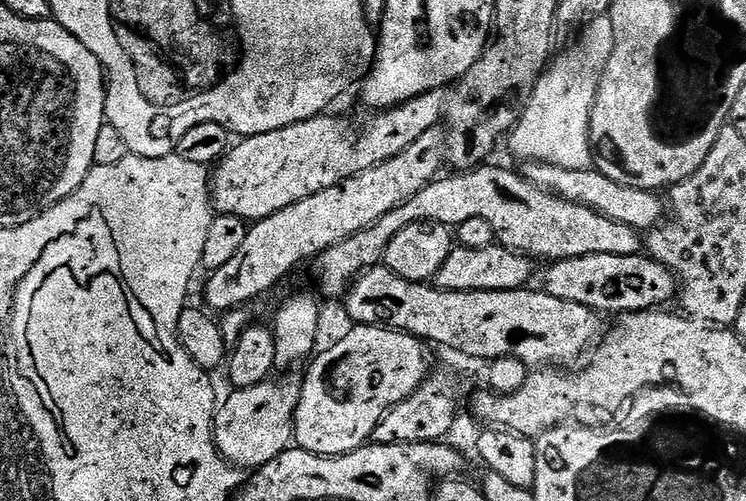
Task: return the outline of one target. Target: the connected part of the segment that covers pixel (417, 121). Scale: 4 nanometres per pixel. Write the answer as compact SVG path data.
M440 90L427 92L410 98L404 104L377 111L369 115L372 117L361 128L353 131L350 121L325 114L294 122L294 126L282 126L282 130L270 130L266 134L237 139L211 173L213 209L222 216L237 216L245 222L255 222L270 218L270 214L278 214L278 210L286 210L286 206L294 206L294 202L302 202L302 198L310 198L310 194L318 194L318 190L330 190L330 186L338 186L338 182L354 178L354 174L362 174L362 170L370 170L394 158L394 154L402 154L410 142L418 142L422 134L433 131L437 127L436 123L440 119L443 121L446 116L444 95Z

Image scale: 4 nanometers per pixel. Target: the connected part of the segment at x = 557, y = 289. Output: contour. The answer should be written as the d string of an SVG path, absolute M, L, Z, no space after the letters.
M588 254L582 258L566 258L547 265L544 272L543 291L549 292L554 298L562 298L562 302L578 302L578 306L591 308L597 314L604 312L647 312L659 309L668 299L675 297L678 292L676 276L666 266L652 259L647 254L623 256L622 254Z

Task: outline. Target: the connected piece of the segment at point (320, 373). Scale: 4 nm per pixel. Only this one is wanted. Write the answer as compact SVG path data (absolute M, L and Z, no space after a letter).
M357 324L349 329L337 344L330 345L324 353L321 351L315 357L307 365L308 373L303 373L302 376L300 401L294 414L292 434L295 447L310 454L341 456L364 447L372 439L374 426L378 426L378 422L382 422L385 414L394 410L398 402L410 398L410 394L422 387L430 375L428 352L424 349L427 347L419 336L412 336L408 332L395 332L393 328L365 324Z

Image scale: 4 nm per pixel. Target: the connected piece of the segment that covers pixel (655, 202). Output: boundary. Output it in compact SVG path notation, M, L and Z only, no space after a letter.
M528 162L523 165L522 175L543 192L553 192L561 196L566 202L574 202L586 206L603 216L609 216L614 222L622 222L626 226L636 229L641 234L647 234L665 219L666 204L659 200L656 192L638 190L634 186L622 186L618 182L610 182L606 174L592 168L586 170L566 170L562 166L553 164L537 164Z

